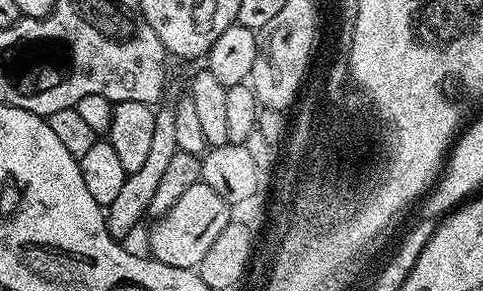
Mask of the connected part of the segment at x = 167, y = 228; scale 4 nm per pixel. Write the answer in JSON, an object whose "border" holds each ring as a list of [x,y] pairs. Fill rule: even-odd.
{"border":[[[198,181],[171,205],[166,215],[160,216],[149,235],[148,254],[154,259],[163,261],[163,265],[175,265],[176,267],[200,268],[207,249],[215,245],[215,237],[227,229],[231,221],[229,215],[230,204],[211,185]]]}

